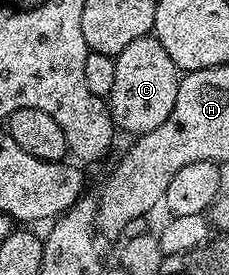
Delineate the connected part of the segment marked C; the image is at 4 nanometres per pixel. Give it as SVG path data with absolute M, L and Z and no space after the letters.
M152 34L144 38L136 38L136 42L124 46L124 50L120 50L120 54L114 57L114 65L116 66L116 79L112 85L108 103L115 129L122 131L123 128L126 132L134 132L133 134L156 130L156 126L160 126L160 122L164 122L168 114L172 114L180 79L180 69L172 62L172 58L168 58L168 50L164 50L164 46L160 46L160 42Z

